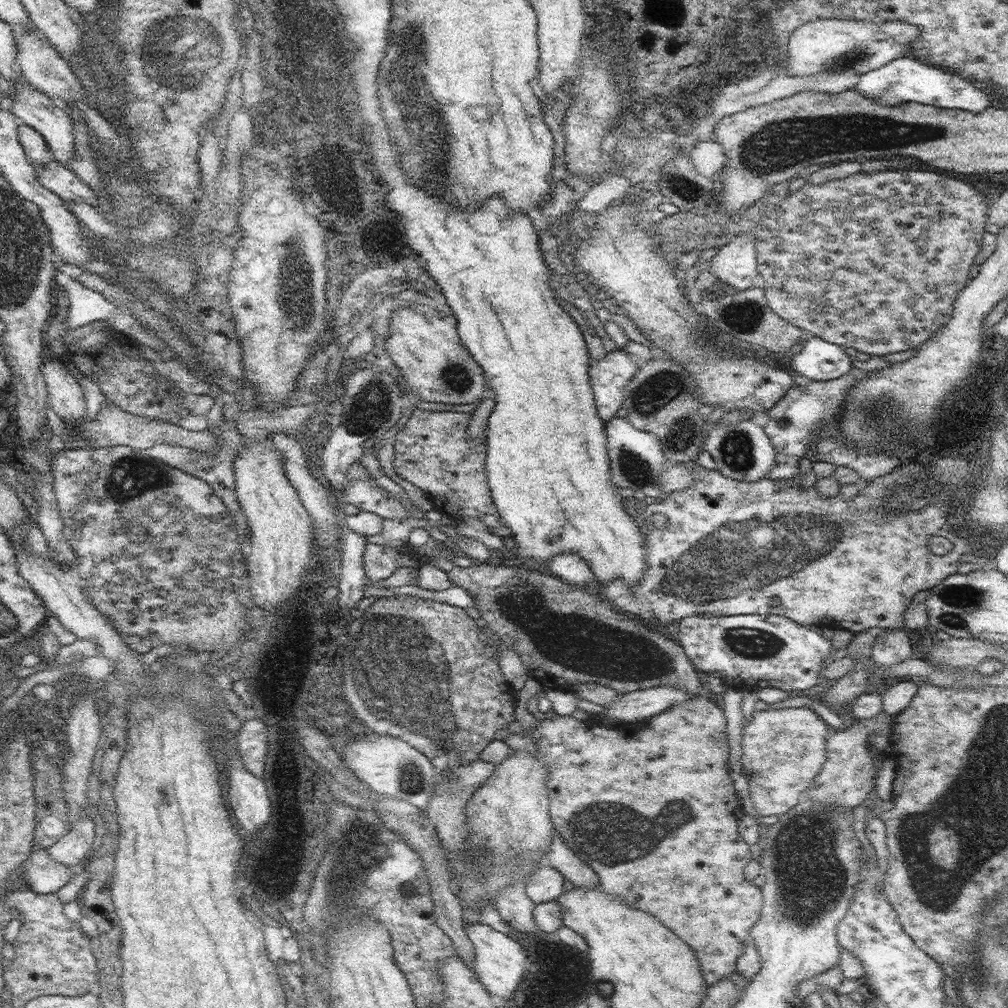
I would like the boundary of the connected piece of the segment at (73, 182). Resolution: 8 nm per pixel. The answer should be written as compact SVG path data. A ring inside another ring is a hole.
M48 161L37 167L37 180L44 188L57 194L67 204L70 202L86 202L96 206L96 192L58 161Z

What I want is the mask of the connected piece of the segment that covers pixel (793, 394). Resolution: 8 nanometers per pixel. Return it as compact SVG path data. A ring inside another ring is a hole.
M852 371L843 374L838 378L830 380L830 382L810 382L810 384L802 384L790 387L788 392L767 411L769 421L766 424L765 433L772 441L776 449L776 464L770 473L767 474L772 479L792 479L795 475L800 475L800 460L806 456L806 450L810 446L810 436L814 430L818 430L824 420L830 420L832 414L838 412L840 404L844 402L844 398L848 391L857 383L860 377L866 377L868 371Z

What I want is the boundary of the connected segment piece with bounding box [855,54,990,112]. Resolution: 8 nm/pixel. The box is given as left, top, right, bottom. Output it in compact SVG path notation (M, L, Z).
M908 54L862 74L855 88L864 96L869 96L884 106L912 102L972 112L982 112L990 106L988 96L980 92L974 84L970 84L970 81L957 73L942 70L940 67L924 63Z

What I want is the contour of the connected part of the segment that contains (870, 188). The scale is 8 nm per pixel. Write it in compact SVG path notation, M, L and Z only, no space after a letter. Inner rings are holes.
M931 171L860 172L842 178L842 180L836 180L836 182L826 181L813 185L798 182L774 208L765 212L759 210L757 222L754 225L757 269L760 276L764 278L765 299L768 306L784 320L790 321L801 330L809 330L813 336L823 338L826 342L839 344L843 348L852 347L870 355L904 352L910 348L918 349L951 320L954 302L971 280L970 268L975 264L975 258L980 252L983 236L987 231L988 215L989 206L986 204L986 195L982 191L962 180L954 180L952 176L942 176ZM912 184L914 184L914 228L912 228Z

